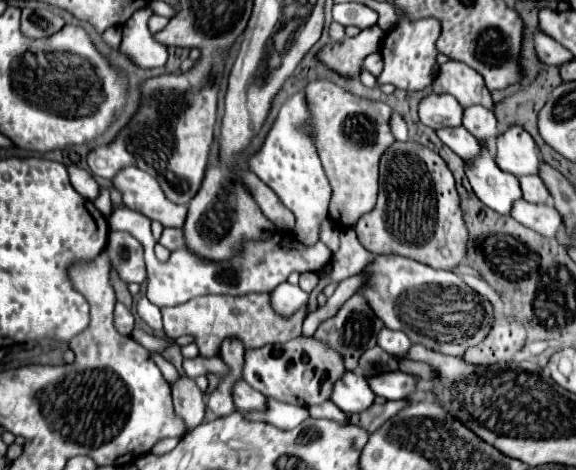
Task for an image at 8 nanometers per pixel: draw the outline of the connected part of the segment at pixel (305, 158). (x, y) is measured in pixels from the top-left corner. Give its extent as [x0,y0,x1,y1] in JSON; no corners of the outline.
[249,92,331,246]

